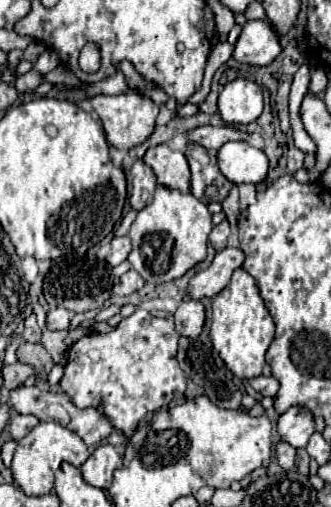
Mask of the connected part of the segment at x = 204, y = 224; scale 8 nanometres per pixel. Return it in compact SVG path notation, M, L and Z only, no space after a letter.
M159 185L153 201L137 213L131 225L129 237L133 241L133 251L129 263L147 283L173 281L207 257L207 237L211 229L213 221L205 201L191 193Z

